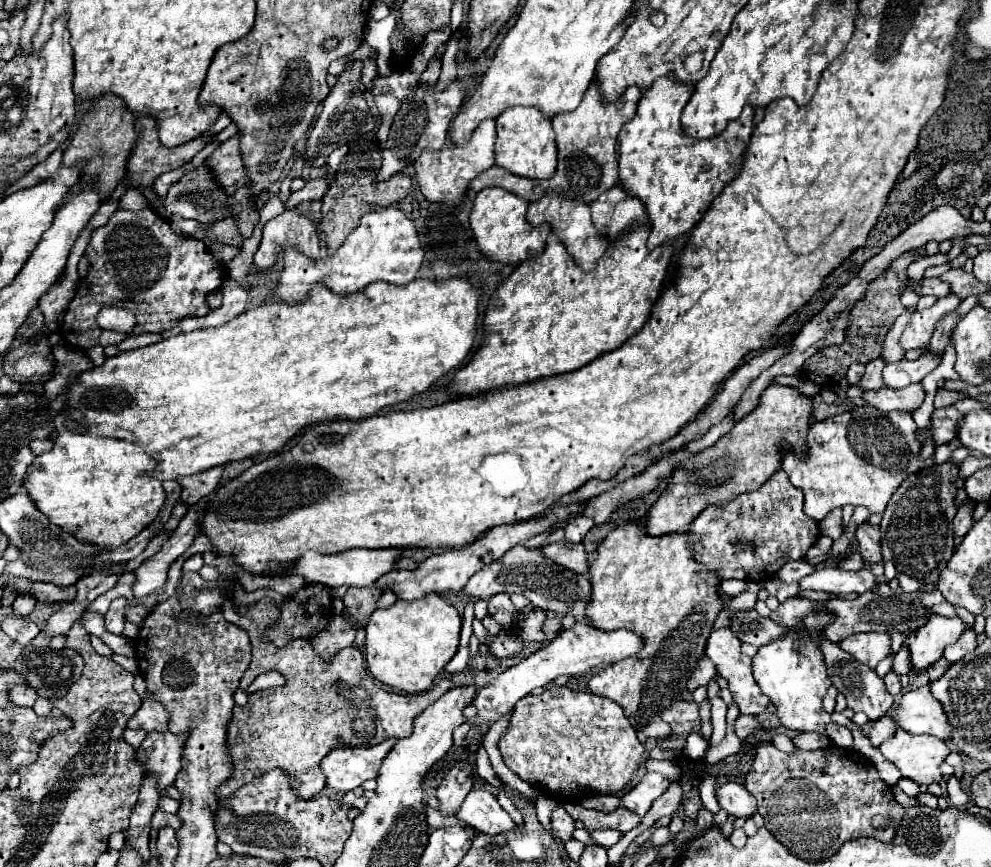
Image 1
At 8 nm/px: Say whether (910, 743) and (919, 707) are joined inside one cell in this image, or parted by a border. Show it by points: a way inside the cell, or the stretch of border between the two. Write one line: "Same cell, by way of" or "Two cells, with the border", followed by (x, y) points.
Two cells, with the border (898, 728), (902, 728), (911, 734), (930, 734), (935, 736), (935, 738), (939, 738), (939, 740), (947, 742)

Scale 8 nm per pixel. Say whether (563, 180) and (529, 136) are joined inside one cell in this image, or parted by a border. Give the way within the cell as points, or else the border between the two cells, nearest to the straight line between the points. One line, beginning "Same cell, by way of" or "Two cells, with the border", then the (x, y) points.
Two cells, with the border (496, 163), (517, 176), (530, 179), (552, 178), (558, 168), (558, 150), (556, 134), (551, 122), (552, 118)

